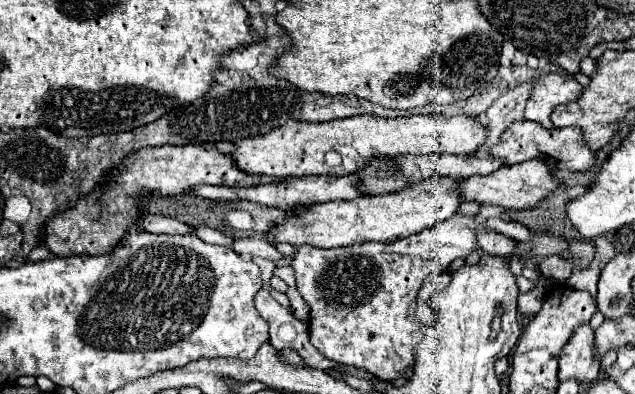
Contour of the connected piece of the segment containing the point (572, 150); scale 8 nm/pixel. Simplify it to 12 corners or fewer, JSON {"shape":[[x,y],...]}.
{"shape":[[512,124],[488,150],[508,166],[544,156],[554,170],[596,164],[578,126]]}

